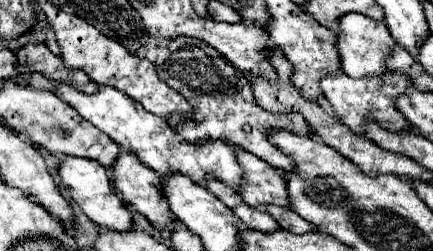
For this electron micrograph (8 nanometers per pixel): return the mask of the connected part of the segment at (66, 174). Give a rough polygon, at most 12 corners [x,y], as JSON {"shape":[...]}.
{"shape":[[64,157],[58,175],[100,227],[132,229],[132,215],[100,163]]}

